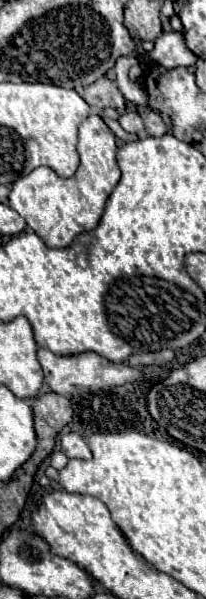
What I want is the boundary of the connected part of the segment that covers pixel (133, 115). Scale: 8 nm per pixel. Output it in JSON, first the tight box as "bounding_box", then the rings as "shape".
{"bounding_box":[119,109,145,135],"shape":[[[129,109],[127,113],[123,113],[119,117],[119,123],[121,127],[127,131],[127,133],[133,133],[133,135],[143,135],[145,127],[143,127],[143,119],[141,115],[135,111],[135,109]]]}

